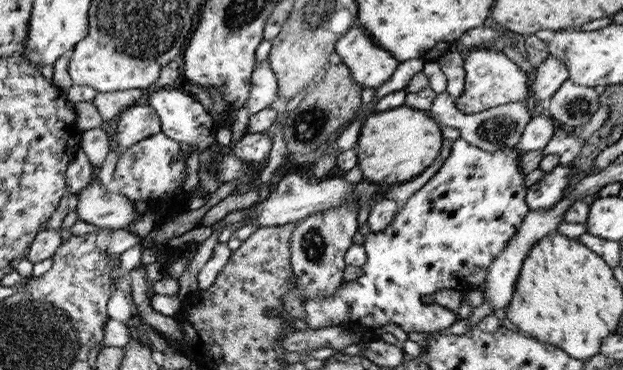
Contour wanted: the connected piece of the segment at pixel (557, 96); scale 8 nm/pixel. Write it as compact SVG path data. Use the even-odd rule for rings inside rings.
M566 79L547 102L544 113L557 126L574 129L588 124L600 106L594 87L584 87Z

